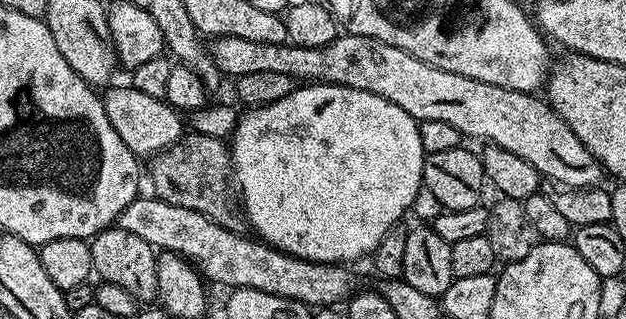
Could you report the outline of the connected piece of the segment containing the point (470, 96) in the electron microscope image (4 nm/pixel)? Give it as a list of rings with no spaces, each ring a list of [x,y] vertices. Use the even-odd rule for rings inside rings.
[[[347,32],[340,35],[332,43],[324,47],[300,47],[289,43],[252,43],[239,37],[215,37],[208,45],[210,55],[219,74],[237,79],[240,75],[273,71],[280,75],[292,75],[300,83],[321,83],[323,85],[343,85],[360,91],[368,91],[372,95],[380,95],[396,107],[408,111],[417,122],[428,119],[441,119],[443,123],[452,123],[463,138],[475,137],[481,143],[489,143],[505,151],[512,151],[541,174],[543,178],[551,177],[562,187],[571,189],[589,189],[603,184],[604,170],[602,164],[594,158],[592,151],[576,139],[576,131],[560,119],[560,115],[551,107],[550,102],[541,96],[515,89],[505,89],[492,83],[484,83],[480,79],[472,79],[464,75],[456,75],[453,71],[444,71],[440,67],[432,67],[416,55],[404,51],[400,47],[392,47],[392,43],[384,43],[380,39],[372,39],[364,35]]]

